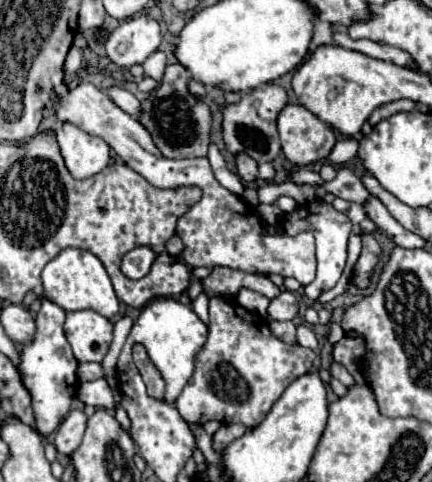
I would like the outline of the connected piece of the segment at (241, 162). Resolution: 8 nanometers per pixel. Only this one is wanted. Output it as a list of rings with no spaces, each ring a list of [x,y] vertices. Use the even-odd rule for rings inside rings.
[[[242,155],[236,159],[236,167],[238,167],[238,175],[246,185],[252,185],[258,179],[258,165],[254,161],[250,161],[250,157]]]

